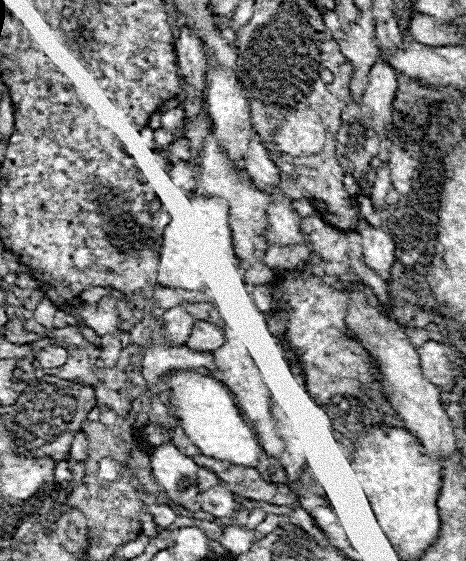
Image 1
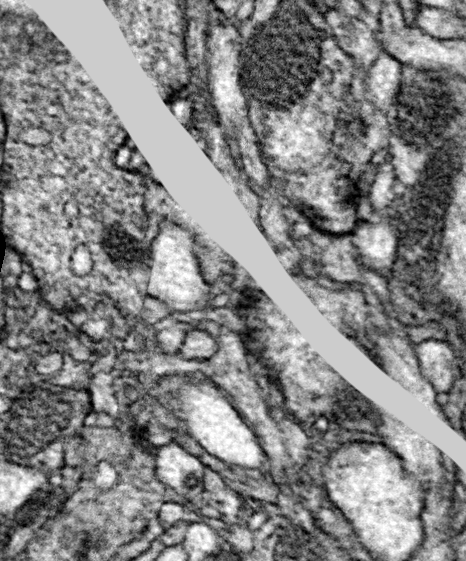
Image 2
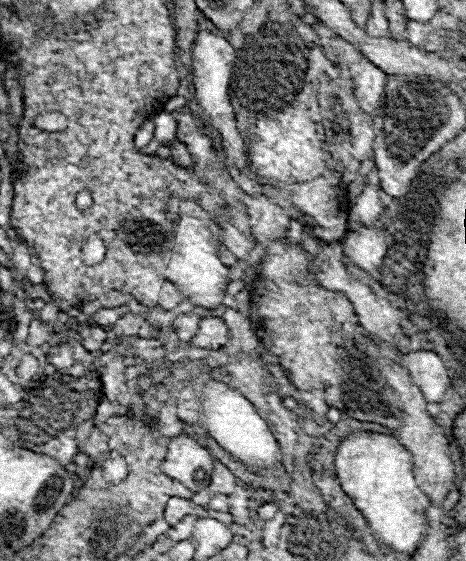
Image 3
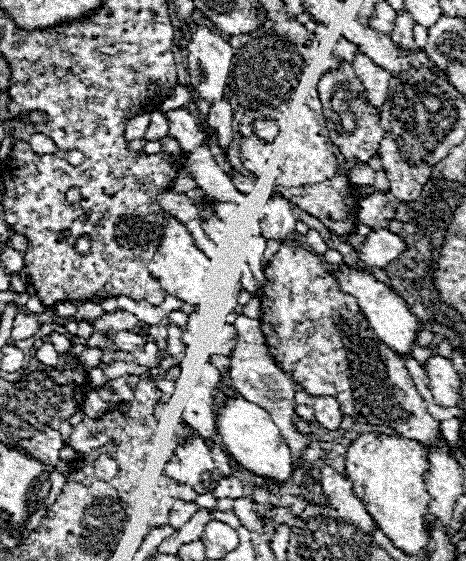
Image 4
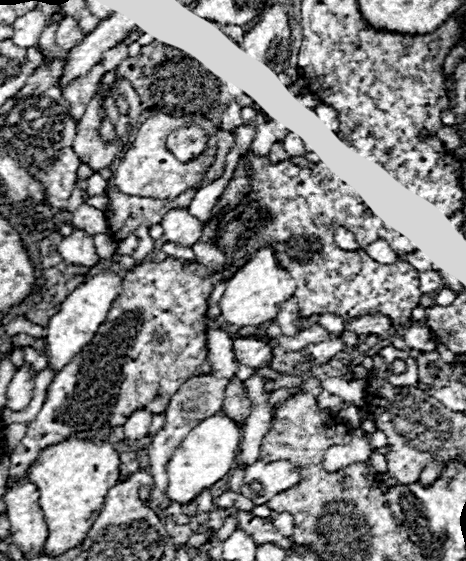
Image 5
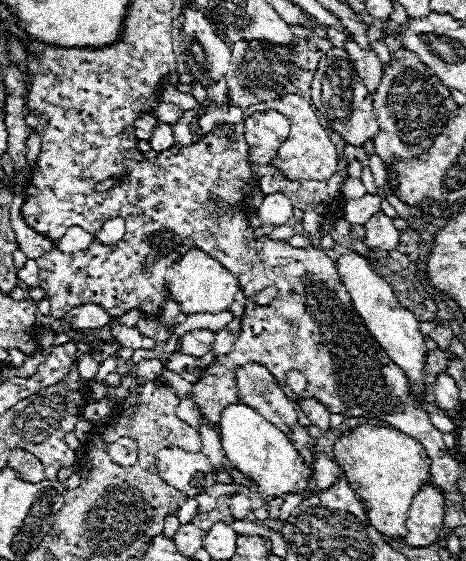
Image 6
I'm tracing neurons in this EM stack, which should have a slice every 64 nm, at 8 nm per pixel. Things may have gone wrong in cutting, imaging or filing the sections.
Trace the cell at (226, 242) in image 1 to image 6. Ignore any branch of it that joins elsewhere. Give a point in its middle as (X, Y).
(200, 284)

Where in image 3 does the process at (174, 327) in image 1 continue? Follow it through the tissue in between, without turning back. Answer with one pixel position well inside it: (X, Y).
(186, 325)

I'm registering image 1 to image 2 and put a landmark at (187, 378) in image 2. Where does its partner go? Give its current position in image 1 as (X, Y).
(190, 374)

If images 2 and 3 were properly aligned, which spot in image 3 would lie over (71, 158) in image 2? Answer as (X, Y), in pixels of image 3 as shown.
(86, 144)

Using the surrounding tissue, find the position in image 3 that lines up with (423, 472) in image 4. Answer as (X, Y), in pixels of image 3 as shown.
(414, 468)

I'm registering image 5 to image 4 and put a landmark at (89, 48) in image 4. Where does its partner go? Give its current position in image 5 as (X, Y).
(372, 45)

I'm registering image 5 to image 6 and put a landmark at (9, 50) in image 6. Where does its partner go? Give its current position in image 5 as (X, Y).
(462, 43)

